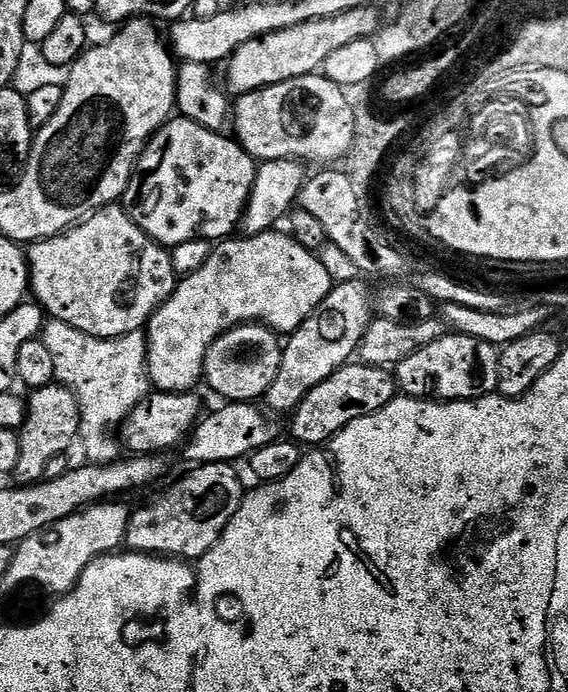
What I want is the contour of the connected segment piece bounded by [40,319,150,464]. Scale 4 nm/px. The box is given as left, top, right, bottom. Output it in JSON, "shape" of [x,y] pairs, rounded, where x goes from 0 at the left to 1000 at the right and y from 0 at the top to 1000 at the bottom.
{"shape":[[[90,461],[79,467],[70,488],[81,494],[88,512],[95,513],[97,551],[125,562],[139,578],[141,629],[137,636],[143,643],[148,640],[148,653],[155,658],[153,669],[199,671],[215,659],[213,637],[199,620],[217,613],[236,592],[236,587],[243,587],[243,581],[250,581],[264,565],[259,484],[252,478],[243,478],[192,491],[165,488],[158,483],[146,483],[141,477],[132,477],[120,467]]]}

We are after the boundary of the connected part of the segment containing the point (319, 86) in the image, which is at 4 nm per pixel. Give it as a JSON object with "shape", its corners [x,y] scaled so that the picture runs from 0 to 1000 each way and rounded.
{"shape":[[[551,107],[548,110],[533,110],[532,113],[511,113],[504,118],[489,118],[482,124],[468,124],[445,133],[435,133],[430,139],[414,140],[408,152],[408,172],[405,179],[410,186],[415,184],[415,192],[412,192],[414,201],[442,223],[444,230],[452,234],[468,231],[525,231],[530,234],[544,234],[542,231],[551,231],[553,236],[563,237],[556,240],[577,240],[583,238],[577,237],[583,231],[604,233],[611,227],[614,217],[620,215],[620,207],[629,199],[627,166],[620,158],[614,134],[600,127],[597,121],[576,116],[569,107]]]}

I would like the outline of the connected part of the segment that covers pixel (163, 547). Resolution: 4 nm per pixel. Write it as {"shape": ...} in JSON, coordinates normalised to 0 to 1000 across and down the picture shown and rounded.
{"shape":[[[407,669],[354,671],[340,675],[305,705],[296,705],[269,728],[246,734],[225,747],[225,764],[218,773],[218,786],[234,798],[257,798],[264,803],[294,803],[315,806],[326,812],[350,811],[370,793],[380,788],[384,777],[398,766],[405,749],[423,734],[433,715],[433,704],[423,695]]]}

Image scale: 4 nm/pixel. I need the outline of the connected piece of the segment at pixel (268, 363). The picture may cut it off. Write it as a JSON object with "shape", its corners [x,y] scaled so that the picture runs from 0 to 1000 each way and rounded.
{"shape":[[[423,468],[389,483],[370,500],[359,525],[357,548],[401,581],[451,581],[470,574],[496,529],[500,497],[467,468]]]}

